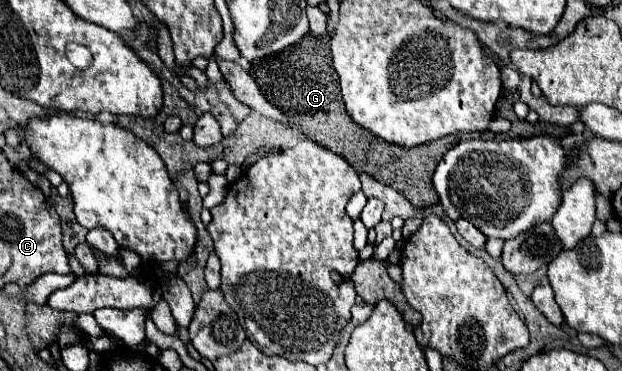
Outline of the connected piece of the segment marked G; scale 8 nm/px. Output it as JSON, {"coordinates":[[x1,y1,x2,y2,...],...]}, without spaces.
{"coordinates":[[305,36,287,50,253,62,251,76,255,78,263,96,283,110,283,114,303,132,307,140,343,156,357,172,365,172,377,182,399,190,413,206,427,208,439,202,437,192,431,186,431,174,435,172,439,158,443,158,443,154,465,136,453,134,415,148,403,148,389,144,371,134,367,128,355,124,345,112,343,98,339,94,339,78,331,66,329,38]]}

